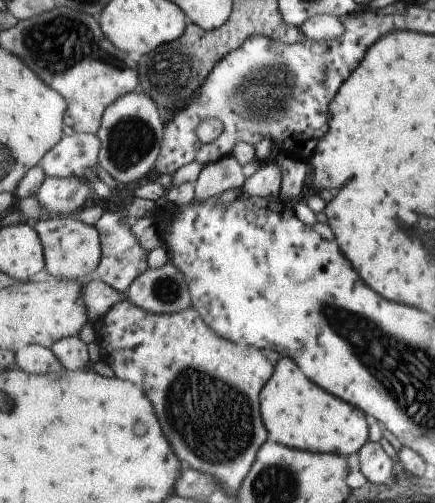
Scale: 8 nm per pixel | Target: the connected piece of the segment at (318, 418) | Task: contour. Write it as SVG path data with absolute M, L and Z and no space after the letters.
M288 357L278 361L274 377L260 393L260 405L269 439L284 446L313 452L339 453L349 457L362 450L369 441L366 413L312 383L304 371Z

